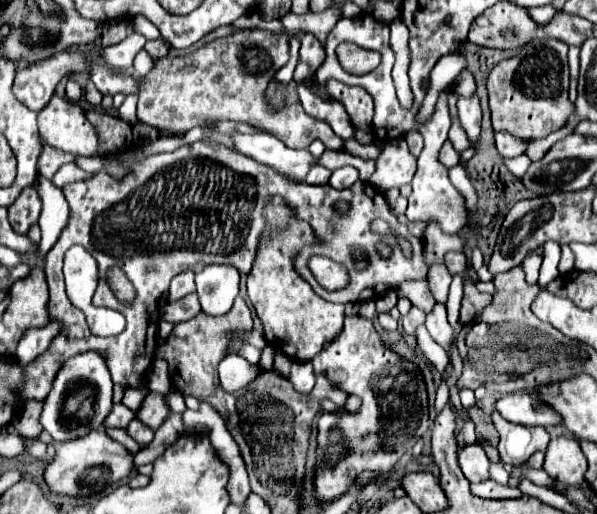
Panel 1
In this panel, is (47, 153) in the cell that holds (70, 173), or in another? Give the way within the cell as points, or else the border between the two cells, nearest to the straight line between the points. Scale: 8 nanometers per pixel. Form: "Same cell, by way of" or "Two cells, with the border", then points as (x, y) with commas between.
Two cells, with the border (52, 180), (52, 177), (58, 172), (58, 169), (60, 169), (62, 165), (70, 164), (71, 162), (75, 163)

